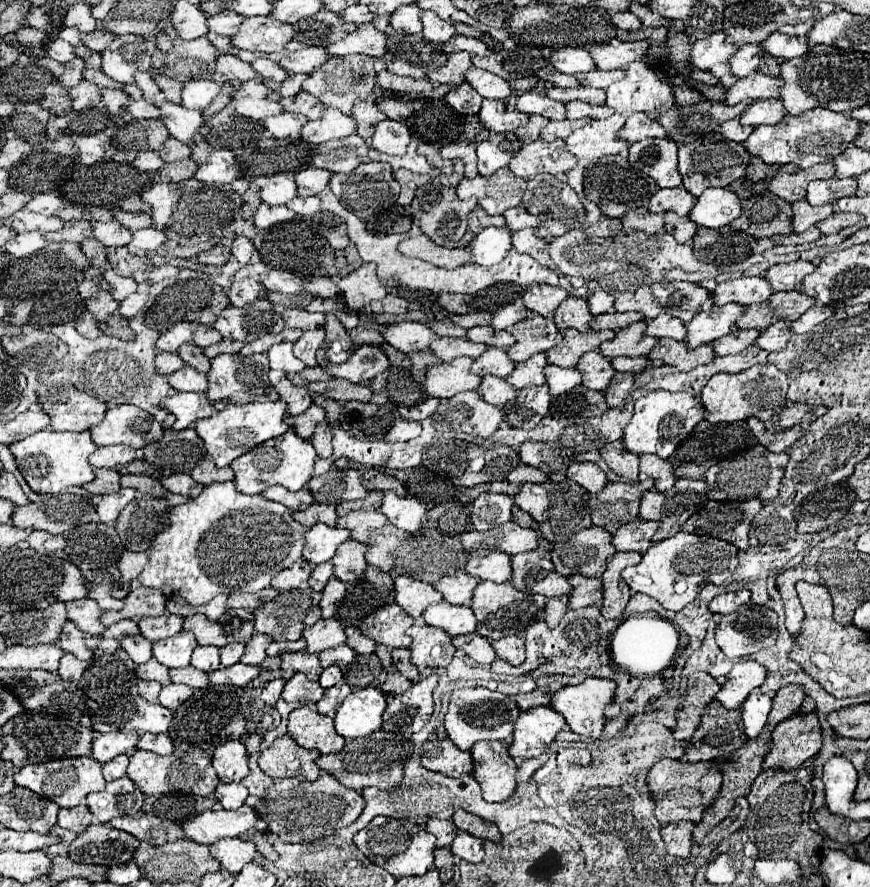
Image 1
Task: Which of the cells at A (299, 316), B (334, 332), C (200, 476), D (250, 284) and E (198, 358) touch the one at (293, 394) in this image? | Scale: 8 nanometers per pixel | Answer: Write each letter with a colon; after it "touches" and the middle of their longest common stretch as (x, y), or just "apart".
A: apart
B: apart
C: apart
D: apart
E: apart

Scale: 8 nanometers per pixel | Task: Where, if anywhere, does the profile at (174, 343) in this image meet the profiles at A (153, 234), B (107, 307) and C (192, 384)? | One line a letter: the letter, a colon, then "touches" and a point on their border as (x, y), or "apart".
A: apart
B: apart
C: apart

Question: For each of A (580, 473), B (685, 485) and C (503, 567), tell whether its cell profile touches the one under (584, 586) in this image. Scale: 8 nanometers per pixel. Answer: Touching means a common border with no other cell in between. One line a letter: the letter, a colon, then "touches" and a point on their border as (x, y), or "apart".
A: apart
B: apart
C: apart

